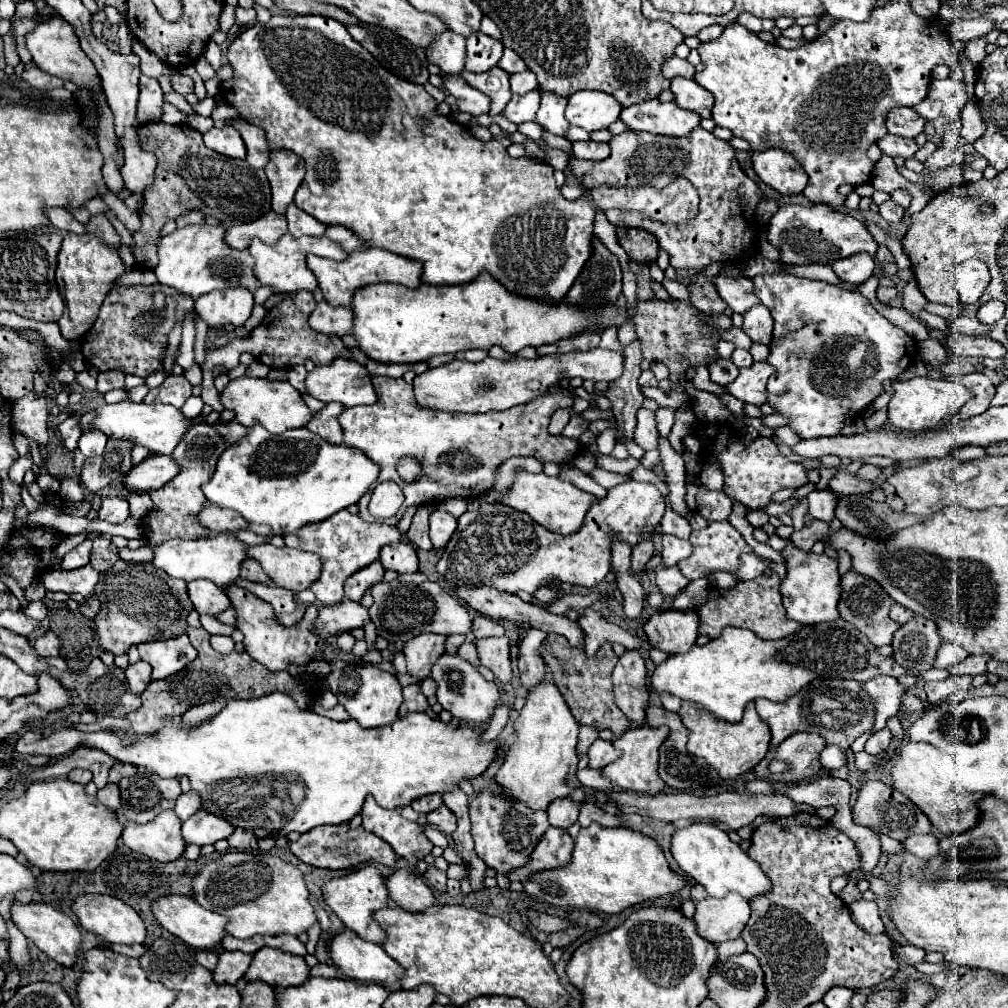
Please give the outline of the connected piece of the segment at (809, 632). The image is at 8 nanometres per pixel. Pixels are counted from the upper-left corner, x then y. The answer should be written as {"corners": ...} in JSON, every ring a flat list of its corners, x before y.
{"corners":[[843,619,833,623,805,625,795,635,763,641,749,629,727,627,721,637,699,647,693,645,687,653,671,655,649,677,657,695,669,693,683,701,693,701,707,709,721,721,737,723,743,717,743,709,757,697,769,701,785,701,813,679,843,677,855,681,867,681,881,675,881,659,869,639,851,627]]}

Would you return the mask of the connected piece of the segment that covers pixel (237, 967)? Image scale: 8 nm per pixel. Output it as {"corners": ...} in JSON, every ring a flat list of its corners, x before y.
{"corners":[[223,951,219,955,219,963,213,971,213,981,217,985,223,985,223,983,229,983,229,985,235,985,247,971,251,963,251,955,247,953,229,953,229,951]]}

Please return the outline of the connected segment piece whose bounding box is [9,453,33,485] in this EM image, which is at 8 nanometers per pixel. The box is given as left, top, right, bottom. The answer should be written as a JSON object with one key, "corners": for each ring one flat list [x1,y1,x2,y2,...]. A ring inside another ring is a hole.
{"corners":[[28,453,24,457,19,457,13,465,11,465,11,469,9,469,9,477,11,477,11,481,15,481,15,483,23,483,23,475,29,470,32,469,33,459,30,453]]}

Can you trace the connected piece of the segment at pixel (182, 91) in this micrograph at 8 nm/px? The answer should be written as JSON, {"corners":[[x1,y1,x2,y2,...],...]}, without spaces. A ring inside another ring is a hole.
{"corners":[[175,75,173,77,173,81,171,81,171,85,173,85,173,91,177,91,179,95,189,95,189,93,193,93,193,81,191,81,191,77,185,77,185,75]]}

